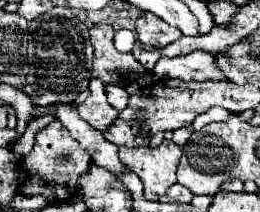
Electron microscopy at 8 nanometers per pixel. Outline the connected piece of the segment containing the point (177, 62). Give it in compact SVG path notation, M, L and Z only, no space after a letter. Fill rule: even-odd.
M197 50L191 52L187 56L179 56L179 58L161 58L155 68L153 74L157 78L179 78L179 80L195 80L195 82L205 82L205 80L227 80L225 74L219 70L217 64L217 54L215 52L205 52L205 50Z

